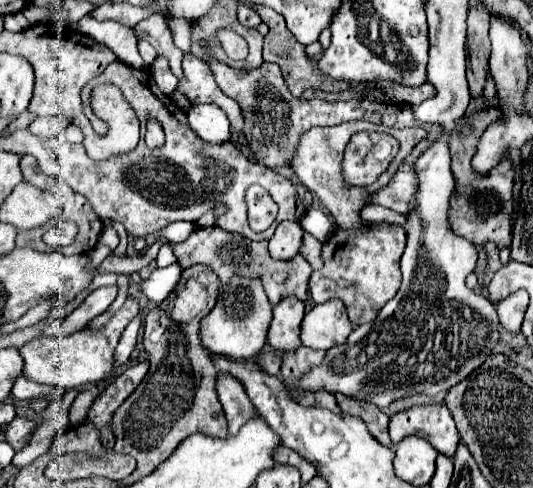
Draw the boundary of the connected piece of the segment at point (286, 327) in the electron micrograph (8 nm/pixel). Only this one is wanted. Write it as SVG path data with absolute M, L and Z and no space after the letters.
M283 298L273 308L273 322L269 326L269 344L277 352L291 352L301 346L301 320L305 314L303 302L297 298Z

